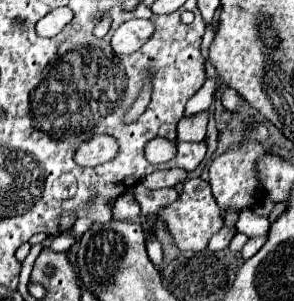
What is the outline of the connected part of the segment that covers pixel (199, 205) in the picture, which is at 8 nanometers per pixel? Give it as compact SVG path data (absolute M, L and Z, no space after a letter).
M189 178L183 182L183 190L177 196L175 202L159 208L157 218L165 222L167 232L175 240L175 246L181 252L193 250L193 252L203 252L207 248L207 242L213 234L217 234L223 228L223 216L221 208L217 206L217 200L211 194L211 184L205 182L203 178Z

